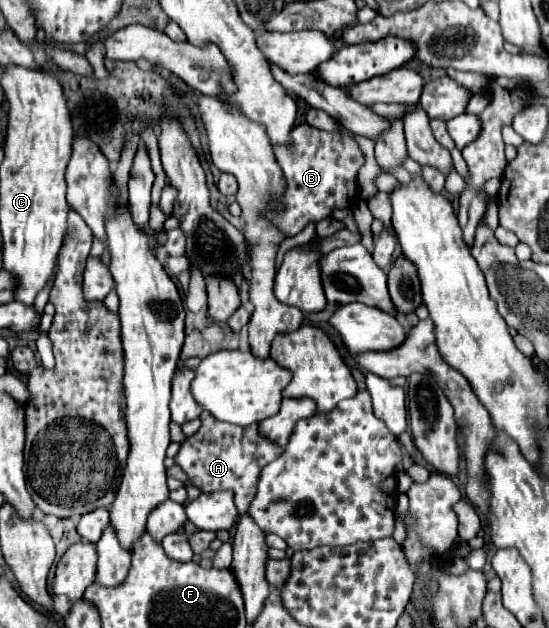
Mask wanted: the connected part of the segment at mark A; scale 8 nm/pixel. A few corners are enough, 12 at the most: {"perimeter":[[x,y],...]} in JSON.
{"perimeter":[[201,414],[175,462],[203,492],[231,490],[239,516],[281,456],[253,426]]}

